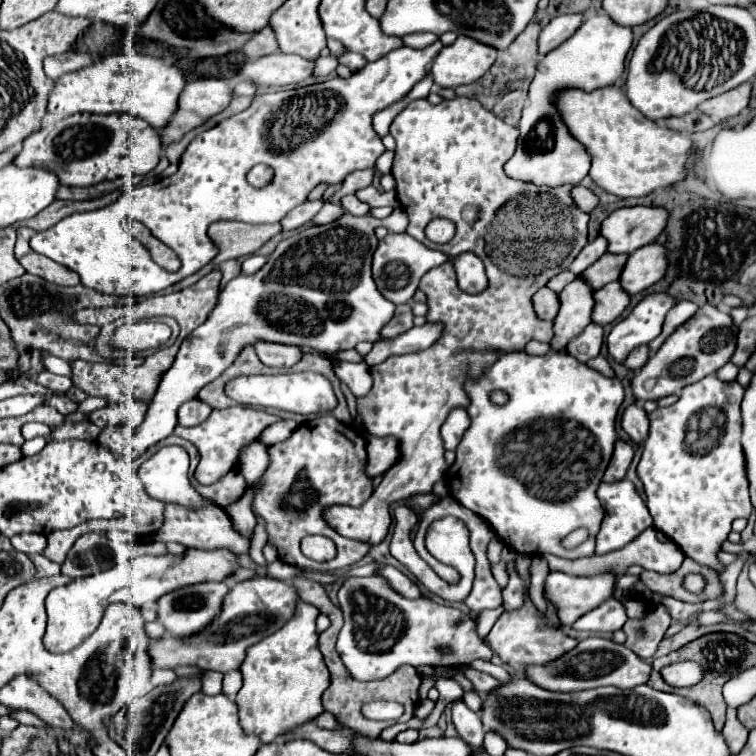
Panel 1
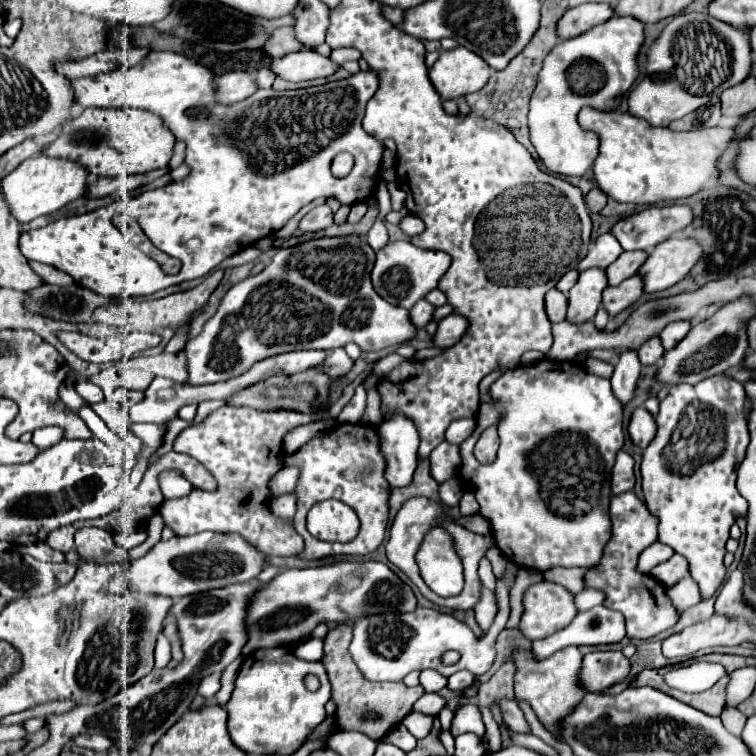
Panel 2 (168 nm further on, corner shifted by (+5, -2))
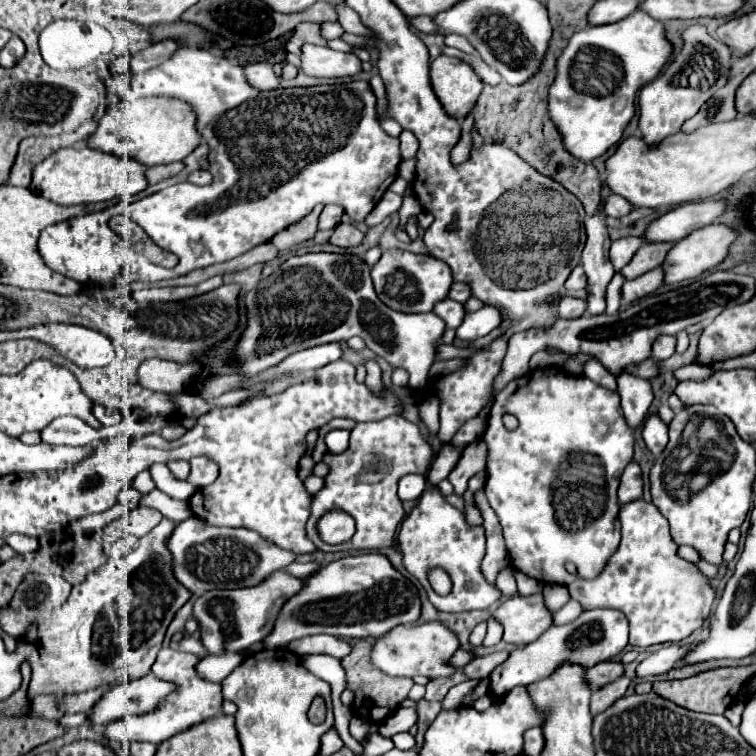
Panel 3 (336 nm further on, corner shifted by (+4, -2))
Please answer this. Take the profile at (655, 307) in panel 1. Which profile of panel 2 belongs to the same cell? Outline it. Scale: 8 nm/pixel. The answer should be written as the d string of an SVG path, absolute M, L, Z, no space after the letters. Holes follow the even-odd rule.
M624 350L618 356L618 364L614 366L614 376L611 377L610 383L614 394L622 404L626 404L636 388L636 380L640 376L640 360L634 350Z

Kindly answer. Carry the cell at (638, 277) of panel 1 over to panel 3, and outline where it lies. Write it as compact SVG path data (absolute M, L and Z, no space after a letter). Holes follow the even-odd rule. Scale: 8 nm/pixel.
M715 222L711 226L705 226L701 230L695 230L691 236L679 240L675 244L675 248L667 254L667 260L663 262L663 270L667 272L667 284L675 284L681 280L693 280L699 278L703 272L719 266L727 254L729 254L729 246L735 242L737 238L737 230L731 224L725 222Z

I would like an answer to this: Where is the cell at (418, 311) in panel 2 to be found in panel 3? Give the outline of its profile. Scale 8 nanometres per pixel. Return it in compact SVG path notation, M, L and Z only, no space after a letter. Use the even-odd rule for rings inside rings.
M449 298L443 300L443 302L439 302L439 304L435 304L433 312L435 312L439 318L445 320L445 324L447 324L449 330L457 330L457 328L461 326L465 314L467 314L467 312L465 312L465 306L463 306L461 302L455 302L455 300L449 300Z

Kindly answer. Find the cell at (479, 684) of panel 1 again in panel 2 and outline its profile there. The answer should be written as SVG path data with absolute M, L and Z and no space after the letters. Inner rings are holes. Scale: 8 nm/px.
M500 698L496 704L498 704L498 708L500 708L502 716L504 716L504 722L506 722L512 730L516 730L516 732L528 732L528 722L526 722L522 710L518 708L518 704L516 704L514 700Z

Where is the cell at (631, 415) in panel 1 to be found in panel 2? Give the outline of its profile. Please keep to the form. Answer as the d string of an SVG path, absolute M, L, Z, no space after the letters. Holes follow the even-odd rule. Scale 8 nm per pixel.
M636 408L630 416L630 422L628 422L628 434L630 434L630 440L640 446L640 448L646 448L646 444L650 444L650 440L654 438L654 416L646 410L646 408Z

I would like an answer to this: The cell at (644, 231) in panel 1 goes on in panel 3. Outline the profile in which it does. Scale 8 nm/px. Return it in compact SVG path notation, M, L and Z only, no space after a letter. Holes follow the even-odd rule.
M703 200L703 202L691 202L691 204L677 206L675 210L657 218L647 228L645 240L677 242L689 236L691 232L713 224L719 216L723 216L725 210L727 210L727 204L723 200Z

